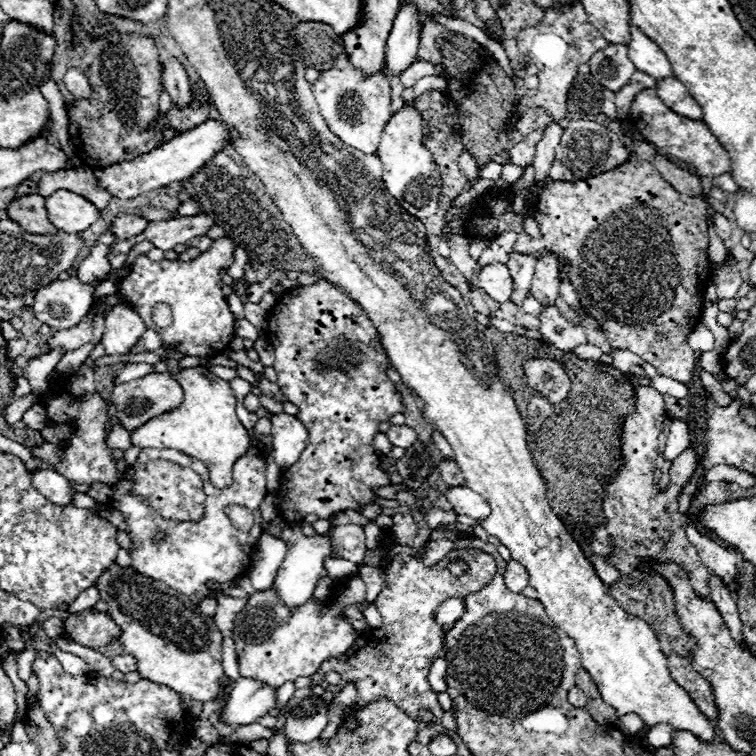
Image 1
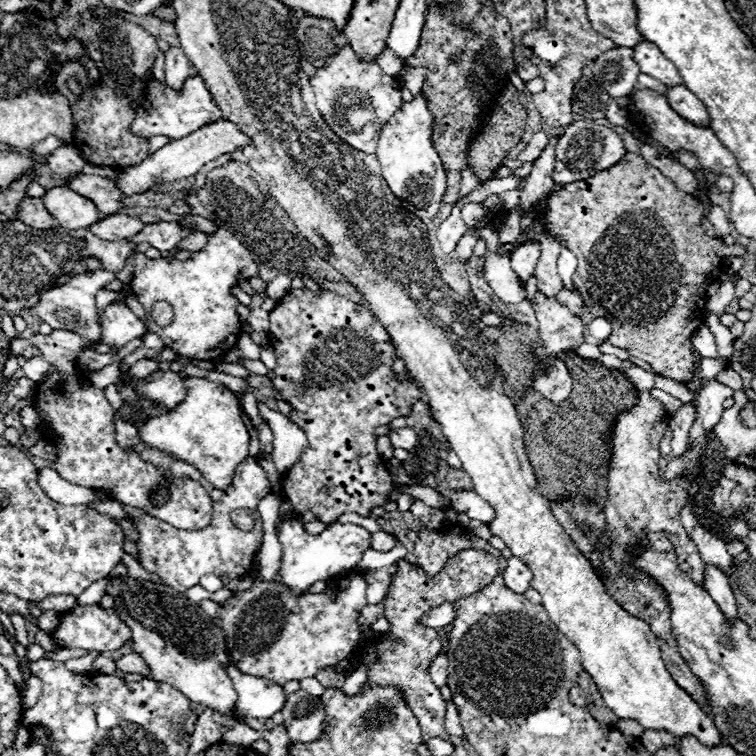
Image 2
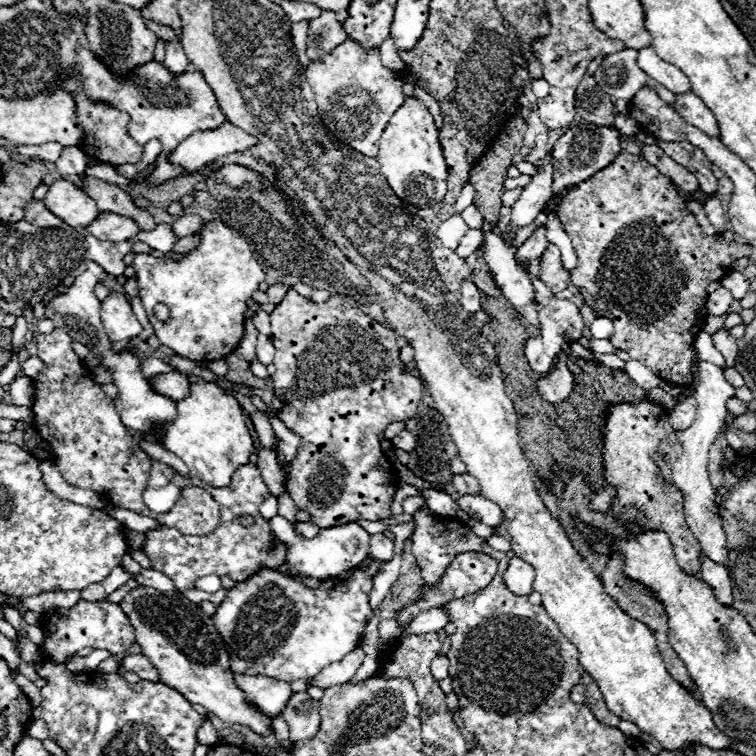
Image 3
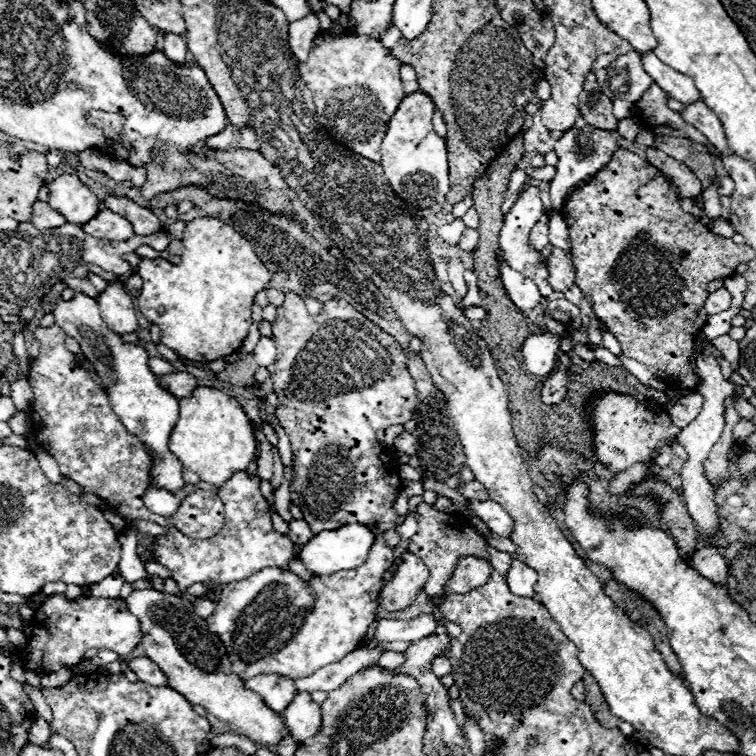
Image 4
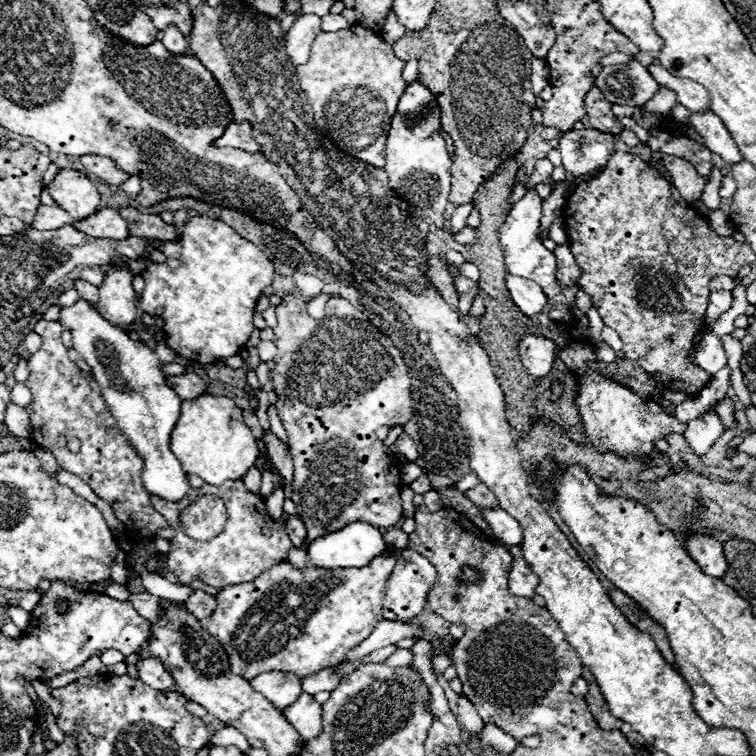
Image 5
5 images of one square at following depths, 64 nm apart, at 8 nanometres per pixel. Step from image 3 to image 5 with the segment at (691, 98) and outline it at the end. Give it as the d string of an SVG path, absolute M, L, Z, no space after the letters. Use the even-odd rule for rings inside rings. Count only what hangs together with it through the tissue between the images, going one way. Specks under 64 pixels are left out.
M708 110L708 114L690 114L690 124L704 138L706 146L714 154L722 156L728 164L742 160L732 136L728 134L726 126L722 124L722 120L712 110Z

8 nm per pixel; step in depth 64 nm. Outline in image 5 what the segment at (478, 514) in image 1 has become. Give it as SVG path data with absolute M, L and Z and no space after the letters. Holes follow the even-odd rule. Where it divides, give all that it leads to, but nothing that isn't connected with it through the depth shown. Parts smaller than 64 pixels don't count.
M500 506L496 510L492 510L492 508L480 508L480 510L482 510L484 520L492 528L494 536L498 536L506 544L520 544L520 540L522 540L520 524L506 510L502 510Z

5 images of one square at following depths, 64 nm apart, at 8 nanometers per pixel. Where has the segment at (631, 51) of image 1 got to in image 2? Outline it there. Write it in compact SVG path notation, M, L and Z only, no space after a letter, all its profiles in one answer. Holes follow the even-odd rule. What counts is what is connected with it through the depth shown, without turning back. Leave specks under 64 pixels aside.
M642 40L634 50L634 62L638 64L642 74L648 74L660 82L664 82L666 86L674 86L674 84L684 84L678 70L672 66L672 62L668 62L668 58L664 58L664 54L660 52L658 46L654 46L648 40Z

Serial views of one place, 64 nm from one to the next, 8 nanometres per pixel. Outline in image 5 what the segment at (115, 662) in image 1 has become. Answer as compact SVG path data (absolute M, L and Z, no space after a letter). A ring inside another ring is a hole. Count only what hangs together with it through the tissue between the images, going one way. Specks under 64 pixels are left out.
M142 658L140 662L136 662L136 668L138 680L142 680L144 684L158 690L176 690L170 672L164 670L164 666L156 658Z

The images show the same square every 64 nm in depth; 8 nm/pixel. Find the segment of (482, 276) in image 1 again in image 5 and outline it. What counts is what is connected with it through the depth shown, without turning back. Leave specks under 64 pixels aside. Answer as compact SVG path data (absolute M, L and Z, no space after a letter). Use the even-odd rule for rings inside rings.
M506 274L506 288L510 292L512 302L526 316L538 314L546 306L546 302L548 302L548 298L542 292L542 288L536 282L526 280L526 278L516 278L514 274Z

